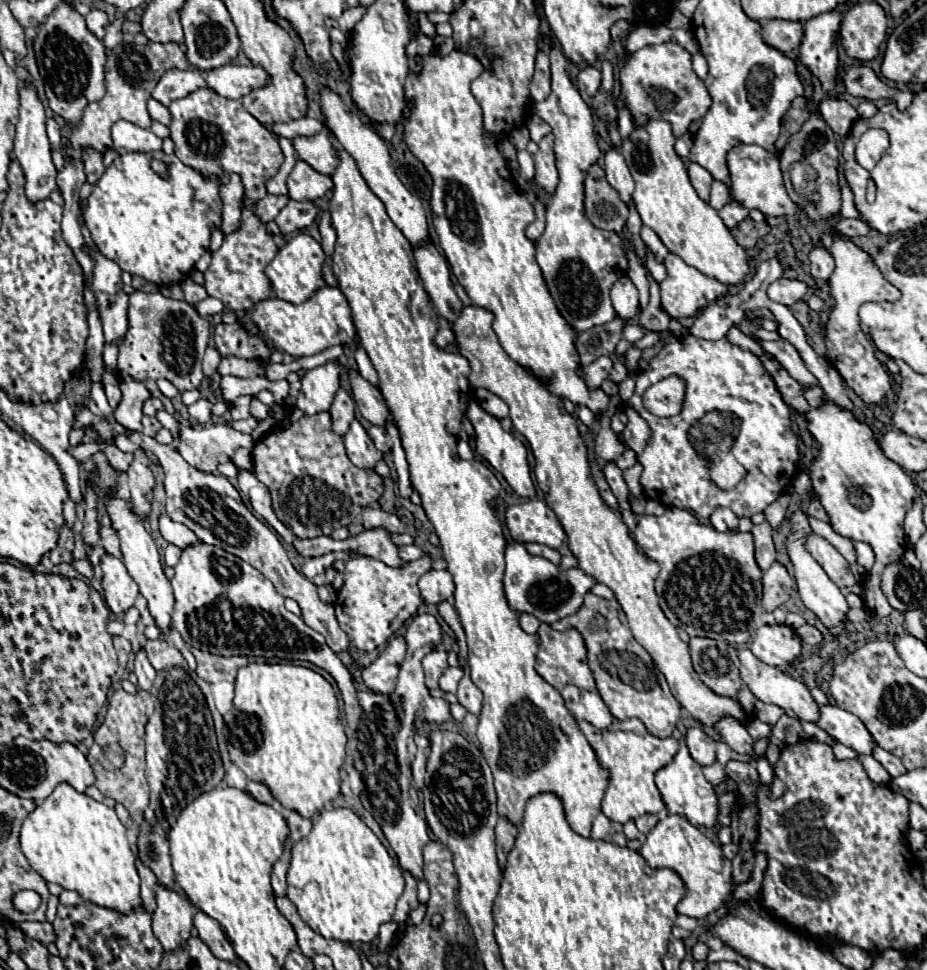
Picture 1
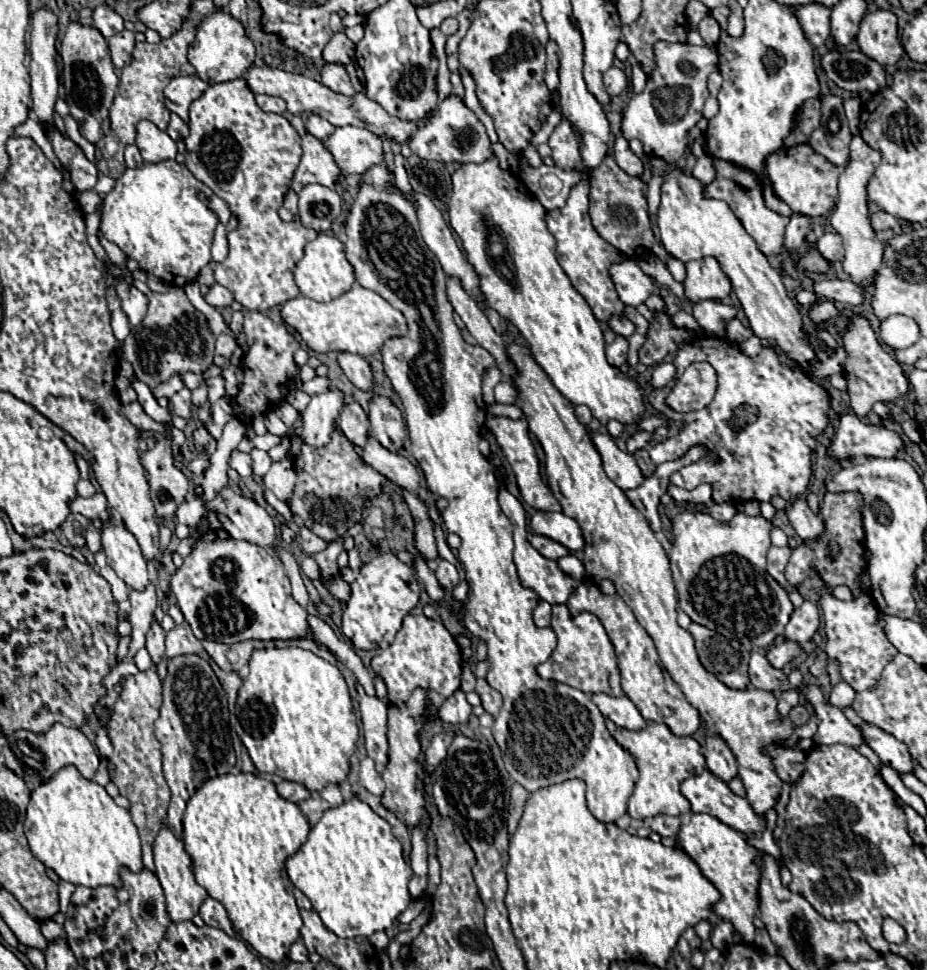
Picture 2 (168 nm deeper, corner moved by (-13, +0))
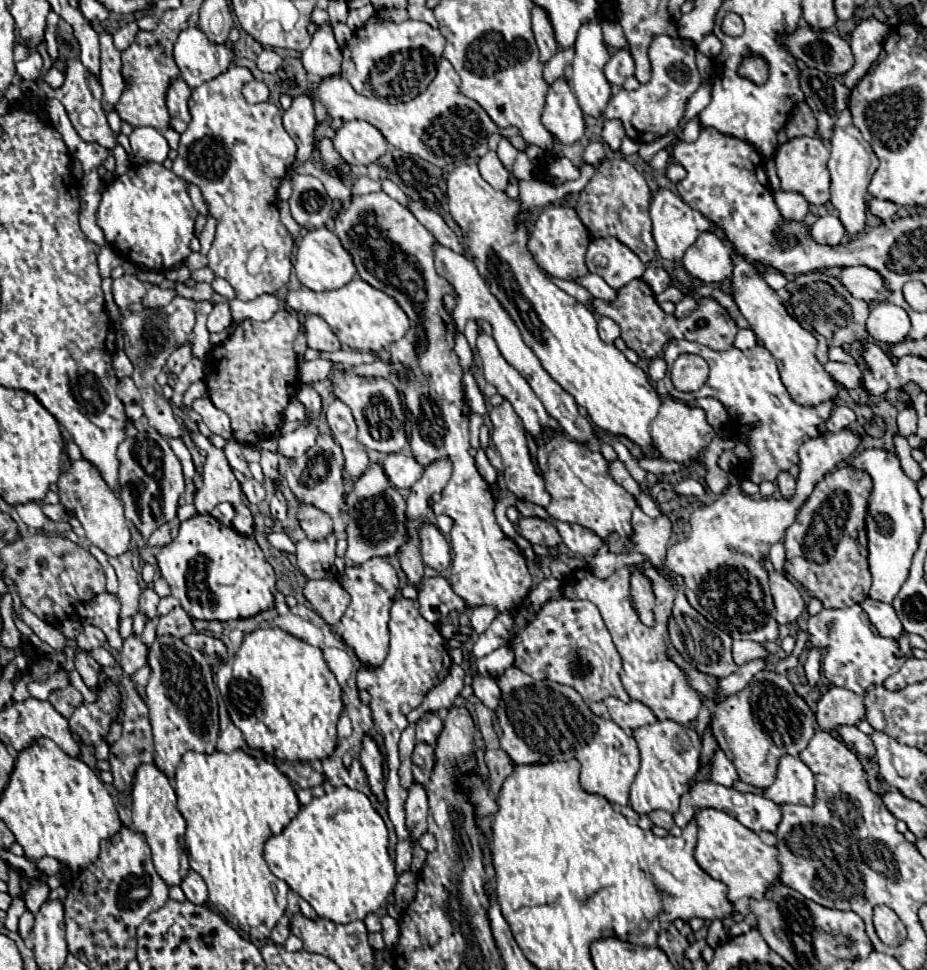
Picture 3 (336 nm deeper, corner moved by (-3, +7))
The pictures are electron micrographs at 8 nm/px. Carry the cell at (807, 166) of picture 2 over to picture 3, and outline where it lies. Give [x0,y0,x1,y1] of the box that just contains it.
[776,137,830,205]

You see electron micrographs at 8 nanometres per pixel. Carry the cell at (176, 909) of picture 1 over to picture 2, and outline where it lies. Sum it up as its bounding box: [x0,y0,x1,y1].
[154,826,208,922]

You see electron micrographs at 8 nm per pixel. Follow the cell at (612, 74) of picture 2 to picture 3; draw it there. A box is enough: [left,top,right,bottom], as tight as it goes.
[604,49,634,85]

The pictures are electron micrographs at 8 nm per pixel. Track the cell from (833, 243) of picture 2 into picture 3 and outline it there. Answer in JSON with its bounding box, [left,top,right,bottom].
[812,215,846,245]

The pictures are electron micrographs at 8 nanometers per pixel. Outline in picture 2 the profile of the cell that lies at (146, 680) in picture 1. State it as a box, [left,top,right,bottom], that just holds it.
[146,622,164,666]

